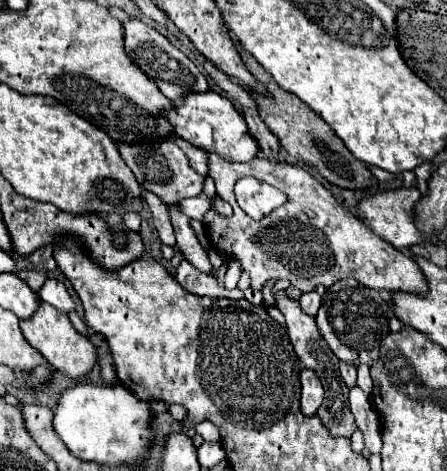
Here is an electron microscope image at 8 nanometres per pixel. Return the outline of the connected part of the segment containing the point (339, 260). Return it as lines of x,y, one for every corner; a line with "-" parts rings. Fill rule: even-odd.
209,155
209,175
215,179
217,195
233,207
233,215
225,219
217,219
213,211
205,213
203,223
209,241
219,251
225,251
225,255
235,255
243,263
243,271
249,273
253,289
263,289
263,283
275,277
289,279
291,285
307,293
317,285
331,287
341,279
353,277
365,287
389,293
425,295
429,291
425,275
409,255
373,235
373,231
369,231
355,215
345,211
335,201
333,193
305,169
287,163
269,163
261,157
255,157
249,163
229,163
219,155
-
247,175
283,191
287,195
287,203
271,211
261,221
247,217
233,195
235,181

